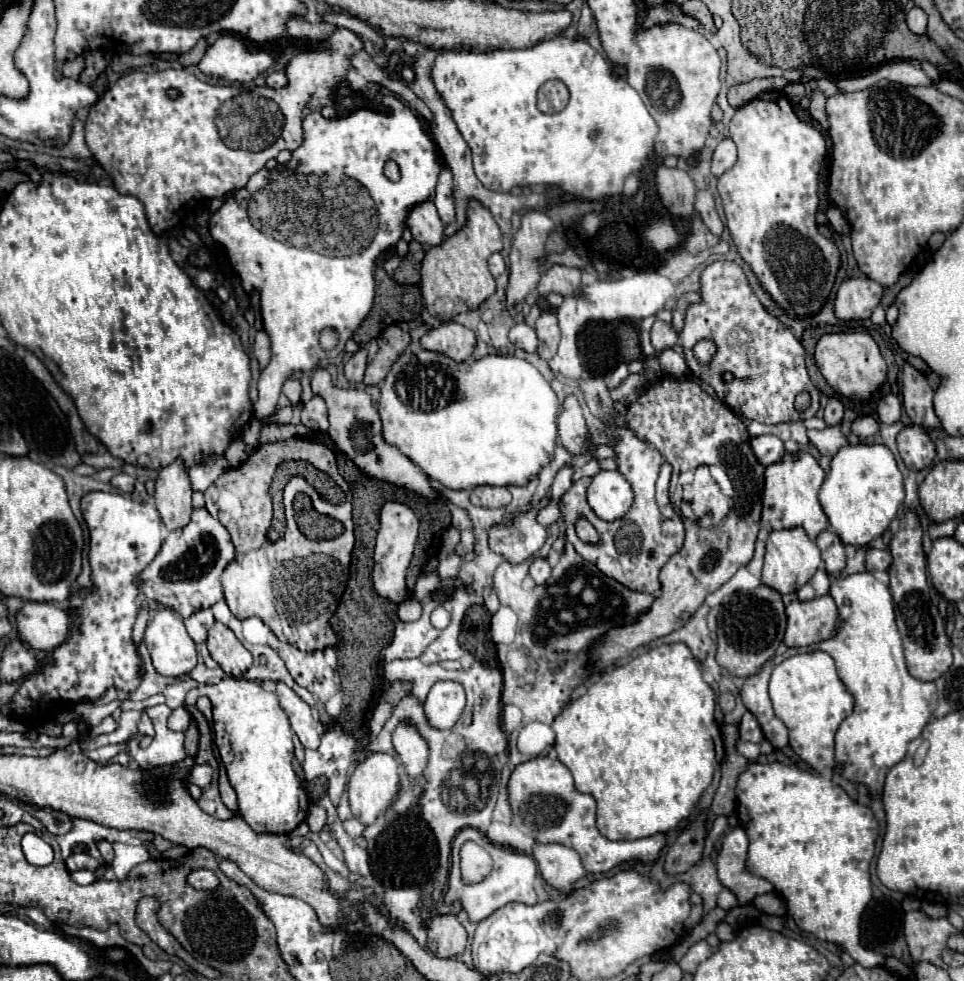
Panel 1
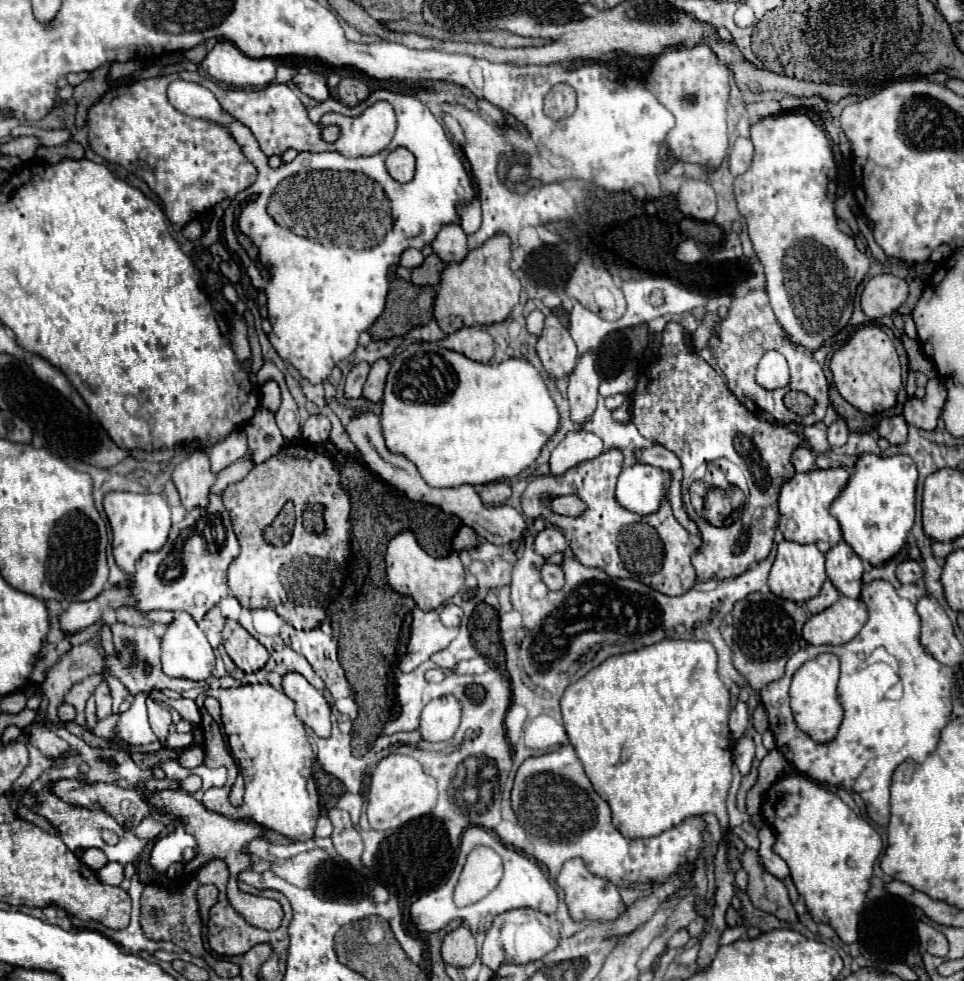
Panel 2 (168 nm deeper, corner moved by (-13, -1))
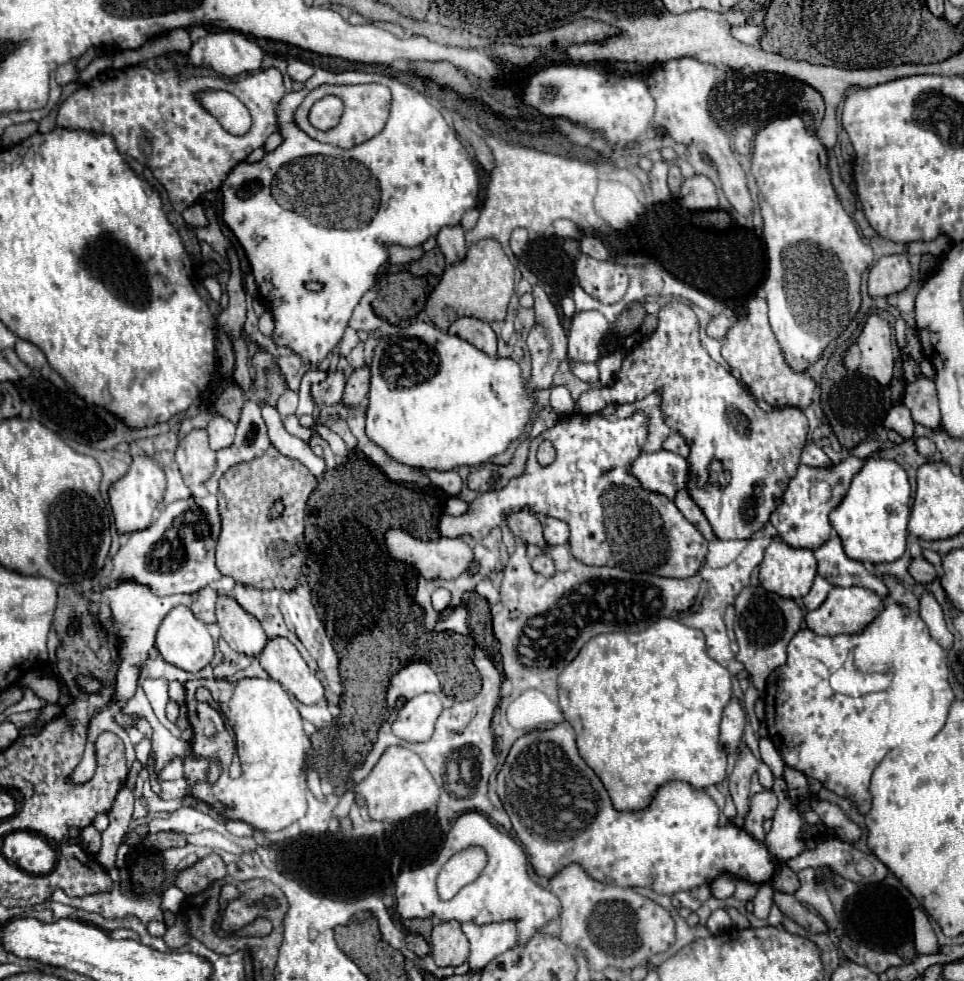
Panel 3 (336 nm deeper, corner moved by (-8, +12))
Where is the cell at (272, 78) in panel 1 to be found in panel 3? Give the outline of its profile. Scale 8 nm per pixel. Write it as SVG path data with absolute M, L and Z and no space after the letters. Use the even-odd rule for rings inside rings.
M288 57L287 62L287 72L289 72L289 76L291 76L293 80L297 80L297 82L307 82L307 80L315 74L315 68L313 68L311 64L301 62L301 59Z

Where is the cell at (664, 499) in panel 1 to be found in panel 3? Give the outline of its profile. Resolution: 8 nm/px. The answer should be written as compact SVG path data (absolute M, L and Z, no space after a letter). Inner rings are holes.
M679 490L673 502L675 502L675 506L679 508L679 512L681 512L707 540L715 540L715 536L713 536L713 532L711 532L711 524L707 522L707 518L705 518L703 512L699 510L699 506L689 498L687 490Z

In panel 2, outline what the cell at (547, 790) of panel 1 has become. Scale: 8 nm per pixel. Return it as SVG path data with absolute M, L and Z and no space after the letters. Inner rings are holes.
M562 745L558 751L526 759L514 777L510 801L526 835L530 823L532 855L548 867L552 879L556 879L568 859L580 857L590 873L618 887L652 887L666 883L672 875L690 875L704 851L702 831L706 829L706 821L700 815L684 819L656 837L624 837L612 825L612 811L594 791L572 745Z

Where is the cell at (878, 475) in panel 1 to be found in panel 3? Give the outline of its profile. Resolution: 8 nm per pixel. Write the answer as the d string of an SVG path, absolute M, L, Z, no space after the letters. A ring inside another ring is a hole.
M869 456L861 470L853 476L849 492L839 506L831 510L829 520L839 534L845 554L861 562L893 562L903 556L907 540L911 484L907 472L895 460Z

